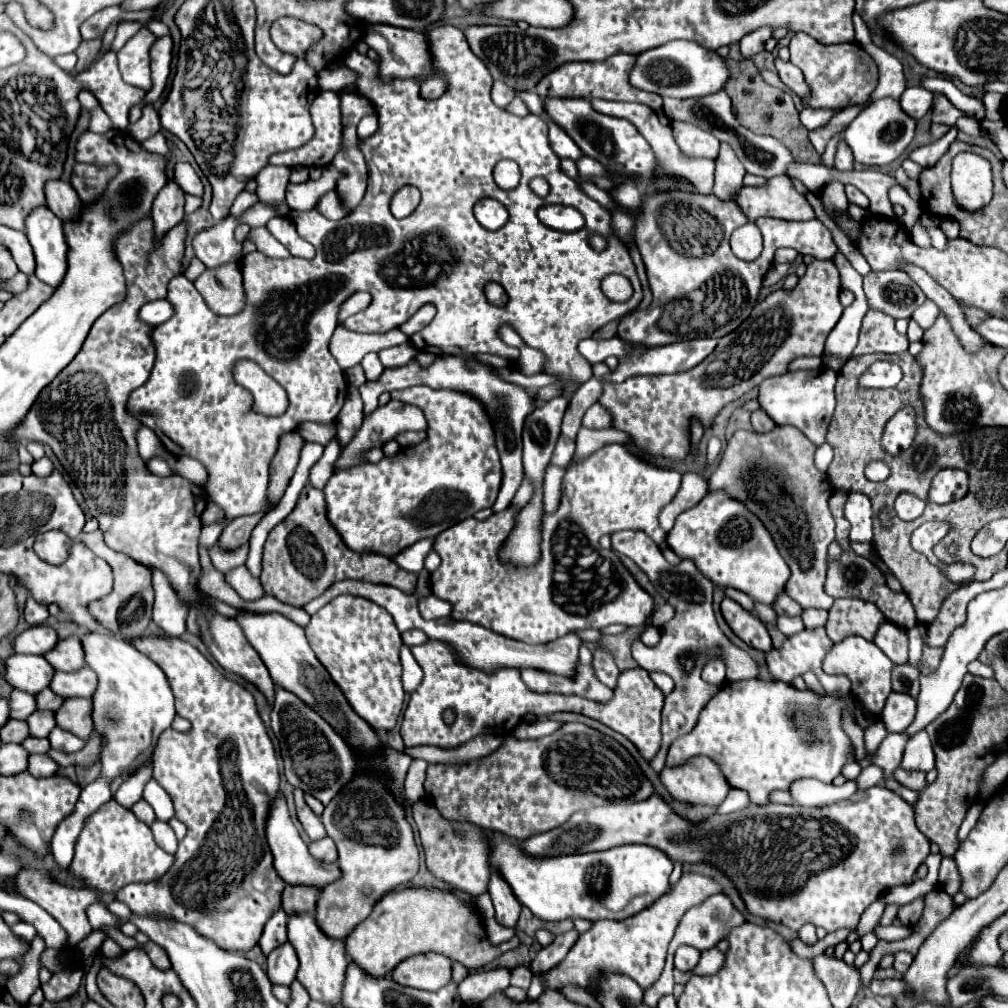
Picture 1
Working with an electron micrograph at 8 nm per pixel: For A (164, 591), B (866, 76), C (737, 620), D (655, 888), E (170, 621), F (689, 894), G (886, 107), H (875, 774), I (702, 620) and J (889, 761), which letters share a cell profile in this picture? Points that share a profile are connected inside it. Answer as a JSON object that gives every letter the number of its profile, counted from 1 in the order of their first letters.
{"A":1,"B":2,"C":3,"D":4,"E":1,"F":5,"G":6,"H":7,"I":8,"J":9}

